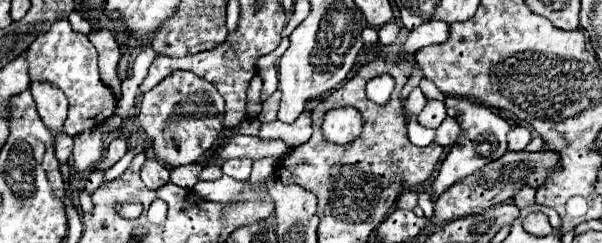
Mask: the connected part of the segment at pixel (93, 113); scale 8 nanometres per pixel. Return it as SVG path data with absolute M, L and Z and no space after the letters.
M59 18L45 34L37 36L37 40L27 50L27 64L31 80L45 80L61 88L69 100L71 108L71 136L103 124L115 112L115 96L109 88L105 88L98 70L98 53L85 34L75 32L67 18Z

